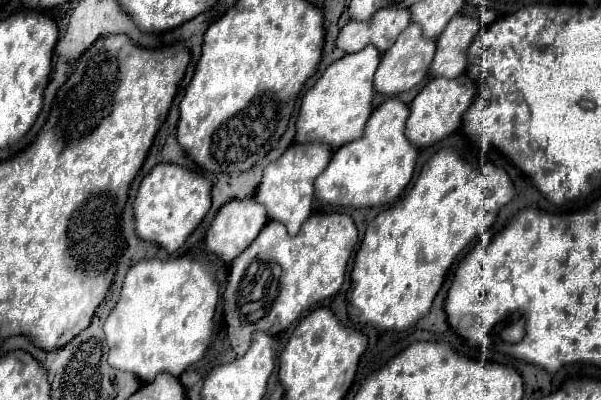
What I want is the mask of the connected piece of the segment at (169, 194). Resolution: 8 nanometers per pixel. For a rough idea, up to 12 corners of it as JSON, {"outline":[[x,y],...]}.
{"outline":[[172,163],[142,179],[136,235],[168,253],[212,205],[212,183]]}

